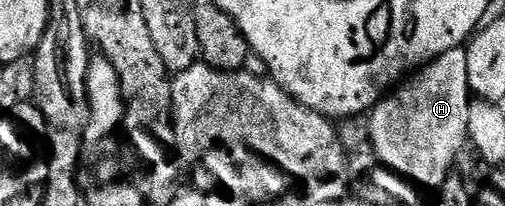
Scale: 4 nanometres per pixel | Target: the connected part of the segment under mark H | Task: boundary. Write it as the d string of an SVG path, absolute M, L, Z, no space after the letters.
M453 47L448 53L437 55L414 77L403 91L395 90L369 112L370 137L383 166L417 186L438 189L453 168L452 153L469 134L472 92L468 85L466 47Z

